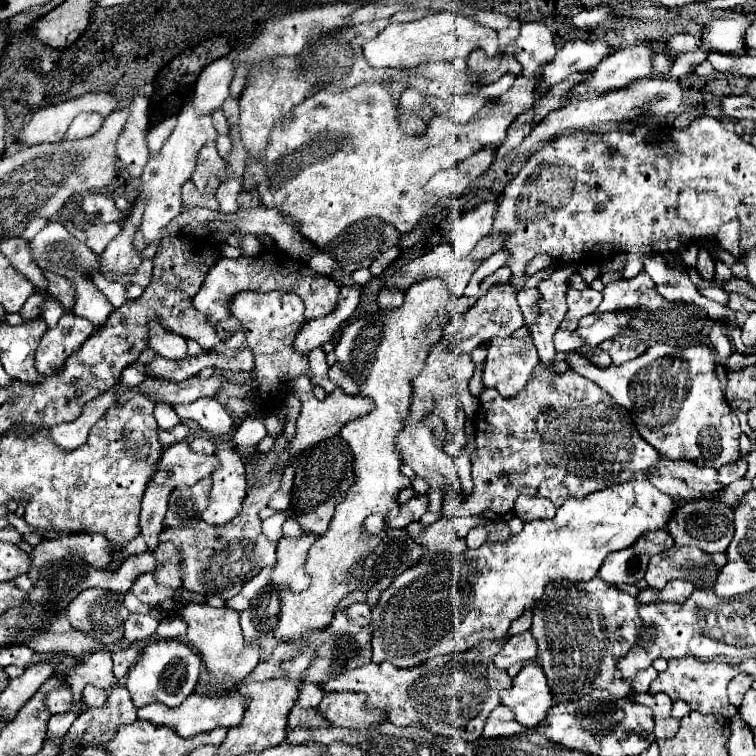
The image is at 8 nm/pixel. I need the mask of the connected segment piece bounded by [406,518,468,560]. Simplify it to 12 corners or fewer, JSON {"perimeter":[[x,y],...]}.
{"perimeter":[[450,520],[430,526],[406,526],[410,538],[424,548],[422,558],[464,552]]}

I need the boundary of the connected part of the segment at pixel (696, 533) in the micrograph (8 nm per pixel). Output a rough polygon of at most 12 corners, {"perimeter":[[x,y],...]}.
{"perimeter":[[690,502],[668,522],[676,546],[724,552],[734,514],[720,502]]}

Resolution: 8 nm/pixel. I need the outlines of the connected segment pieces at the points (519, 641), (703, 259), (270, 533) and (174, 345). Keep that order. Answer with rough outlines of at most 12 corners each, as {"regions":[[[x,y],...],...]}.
{"regions":[[[530,632],[512,636],[494,656],[500,670],[536,656]],[[704,248],[698,252],[696,270],[702,276],[714,278],[712,256]],[[284,512],[274,514],[262,522],[264,534],[278,542],[282,538]],[[152,326],[148,346],[166,360],[188,360],[186,340]]]}

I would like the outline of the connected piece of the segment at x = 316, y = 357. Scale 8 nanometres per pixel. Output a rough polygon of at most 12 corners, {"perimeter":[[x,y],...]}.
{"perimeter":[[316,350],[310,360],[312,384],[332,394],[338,386],[328,378],[326,354]]}

